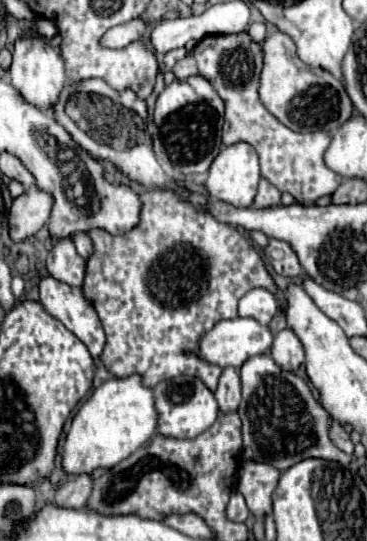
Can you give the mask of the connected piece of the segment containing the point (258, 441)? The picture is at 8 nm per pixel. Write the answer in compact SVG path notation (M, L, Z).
M265 353L253 359L247 359L241 367L241 389L243 399L239 405L241 415L241 433L243 433L243 459L269 463L279 471L289 469L291 465L309 459L321 457L337 461L341 465L351 463L351 455L345 455L329 439L329 413L313 399L307 383L295 373L283 371L277 363Z

